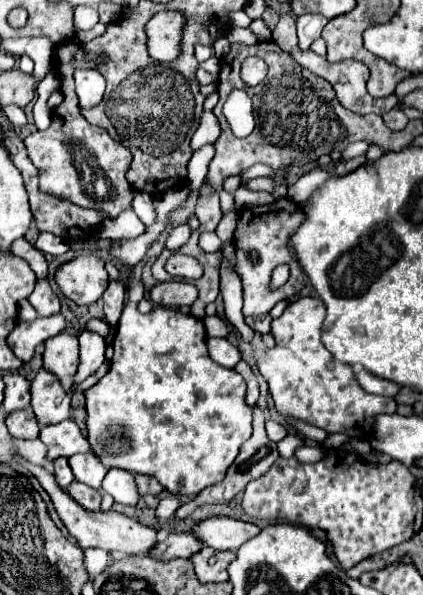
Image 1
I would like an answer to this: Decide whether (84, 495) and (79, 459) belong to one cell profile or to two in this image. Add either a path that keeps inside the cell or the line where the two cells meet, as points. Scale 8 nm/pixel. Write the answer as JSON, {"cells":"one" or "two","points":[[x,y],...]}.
{"cells":"two","points":[[75,479],[78,482],[87,484],[92,488],[100,490]]}

